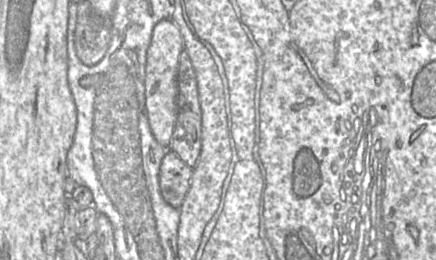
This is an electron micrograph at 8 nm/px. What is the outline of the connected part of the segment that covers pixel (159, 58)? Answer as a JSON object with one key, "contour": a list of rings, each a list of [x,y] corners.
{"contour":[[[170,20],[157,23],[147,51],[144,91],[150,129],[155,139],[163,146],[169,146],[177,121],[177,78],[179,59],[183,51],[183,38],[177,25]]]}

